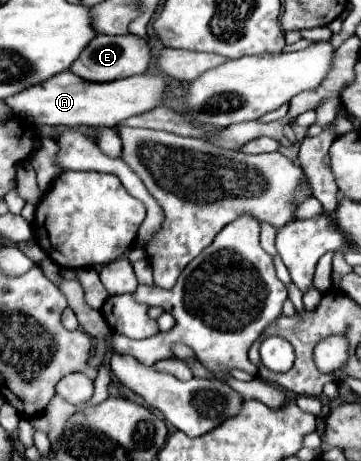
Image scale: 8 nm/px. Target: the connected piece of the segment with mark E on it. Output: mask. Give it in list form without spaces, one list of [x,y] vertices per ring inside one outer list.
[[[98,35],[84,47],[82,55],[72,63],[70,71],[82,79],[92,79],[92,83],[108,83],[108,79],[122,79],[130,75],[144,73],[150,63],[150,45],[146,39],[134,35]]]

